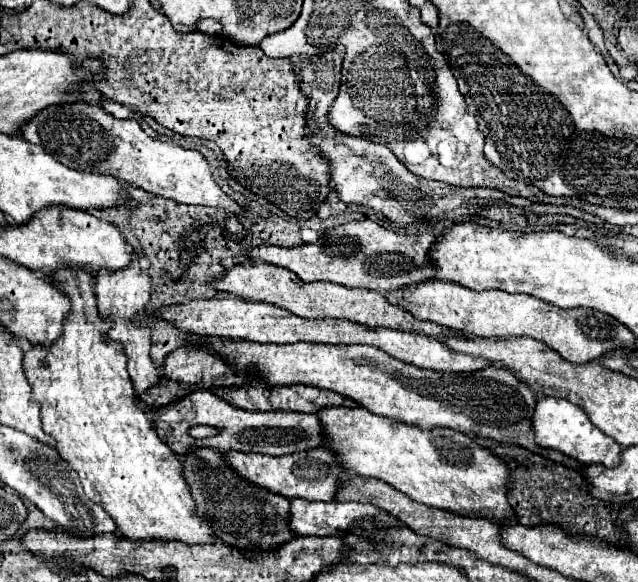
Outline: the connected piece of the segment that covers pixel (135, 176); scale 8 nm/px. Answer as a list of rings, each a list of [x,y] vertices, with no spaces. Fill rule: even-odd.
[[[82,101],[72,105],[50,105],[48,109],[42,109],[38,117],[32,117],[28,125],[22,125],[20,133],[28,143],[40,145],[46,153],[52,153],[56,161],[76,171],[110,175],[152,195],[184,205],[206,205],[230,213],[242,211],[238,203],[220,191],[212,179],[208,161],[196,149],[184,149],[152,139],[138,125],[138,121],[116,119],[98,105],[88,105]]]

